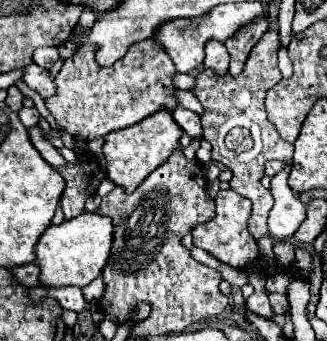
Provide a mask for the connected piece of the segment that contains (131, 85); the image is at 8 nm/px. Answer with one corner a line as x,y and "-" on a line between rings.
157,40
135,44
125,58
109,68
95,62
95,48
95,44
79,46
77,52
65,60
55,78
57,94
45,100
45,106
65,132
71,136
79,134
83,140
93,140
137,124
159,110
173,112
177,108
177,88
173,84
177,70

